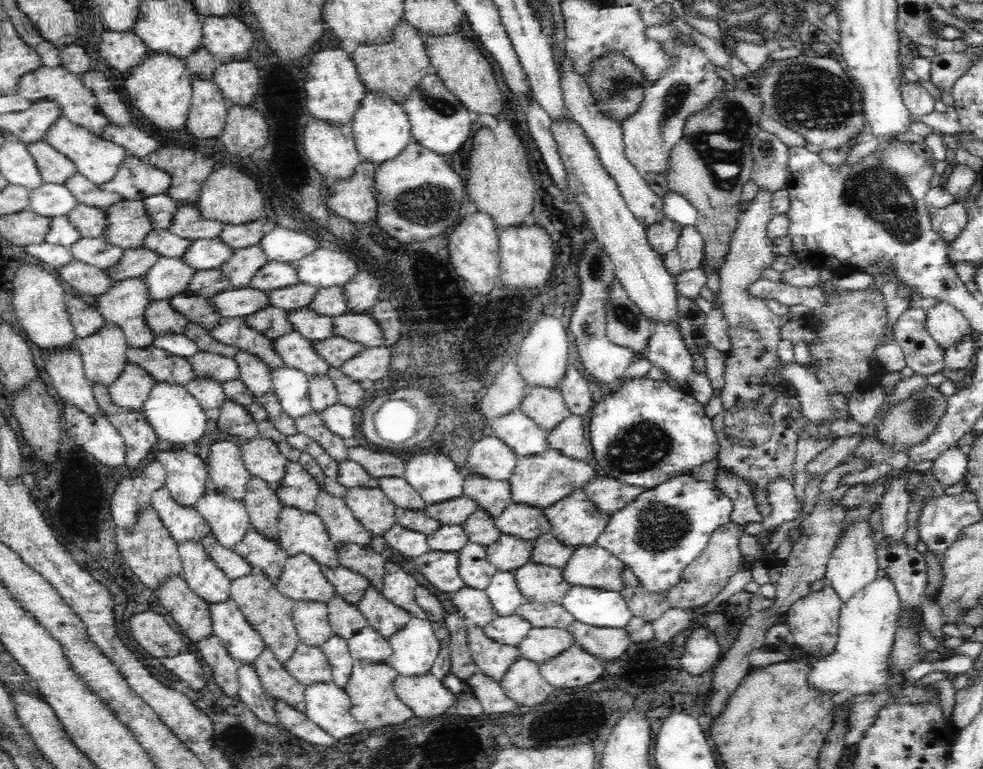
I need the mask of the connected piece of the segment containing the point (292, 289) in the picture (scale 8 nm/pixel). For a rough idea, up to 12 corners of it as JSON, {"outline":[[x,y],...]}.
{"outline":[[304,282],[267,291],[269,305],[309,306],[319,287]]}

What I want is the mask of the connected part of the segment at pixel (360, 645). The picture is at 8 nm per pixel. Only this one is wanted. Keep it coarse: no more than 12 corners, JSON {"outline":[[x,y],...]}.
{"outline":[[362,628],[348,641],[356,660],[383,661],[390,642],[374,628]]}

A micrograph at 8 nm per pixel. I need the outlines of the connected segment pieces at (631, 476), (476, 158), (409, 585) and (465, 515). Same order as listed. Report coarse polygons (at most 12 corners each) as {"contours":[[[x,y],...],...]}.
{"contours":[[[634,378],[602,392],[598,470],[652,489],[716,460],[690,392]],[[510,122],[474,134],[466,199],[498,228],[534,208]],[[401,566],[390,567],[383,595],[392,604],[424,618],[415,601],[418,582]],[[466,496],[428,504],[424,513],[440,524],[462,525],[477,509]]]}

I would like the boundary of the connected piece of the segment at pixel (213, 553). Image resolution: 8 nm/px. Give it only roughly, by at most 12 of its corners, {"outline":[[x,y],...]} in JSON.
{"outline":[[210,534],[201,540],[217,568],[232,581],[254,572]]}

